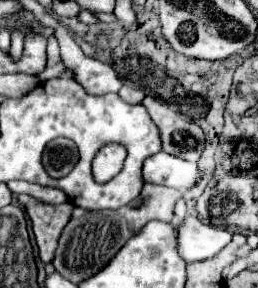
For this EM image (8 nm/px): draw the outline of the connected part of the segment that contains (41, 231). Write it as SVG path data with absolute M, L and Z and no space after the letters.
M19 195L17 199L25 207L27 215L31 217L31 225L33 225L35 241L39 245L41 261L51 263L55 257L59 235L65 229L67 221L71 219L75 205L71 205L71 201L61 203L61 205L47 205L29 195Z

